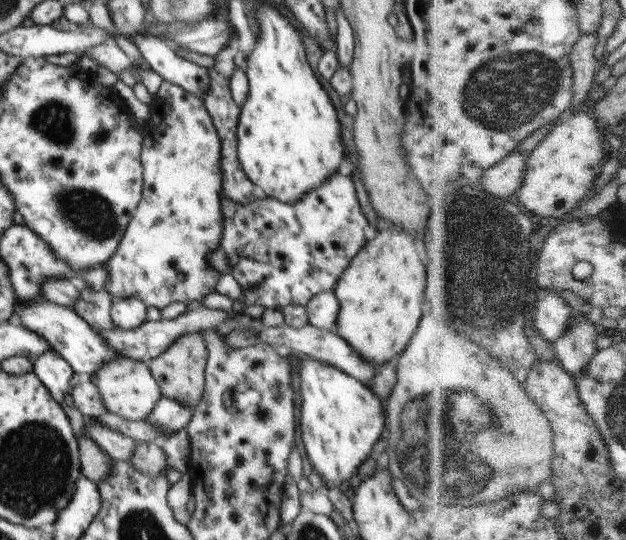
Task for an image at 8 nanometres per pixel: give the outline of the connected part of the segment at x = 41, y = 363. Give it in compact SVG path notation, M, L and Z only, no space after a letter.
M50 349L49 352L35 358L33 363L34 373L43 382L43 386L47 386L55 402L59 402L62 407L64 401L71 404L69 394L72 390L71 376L74 370L63 360L63 357Z

